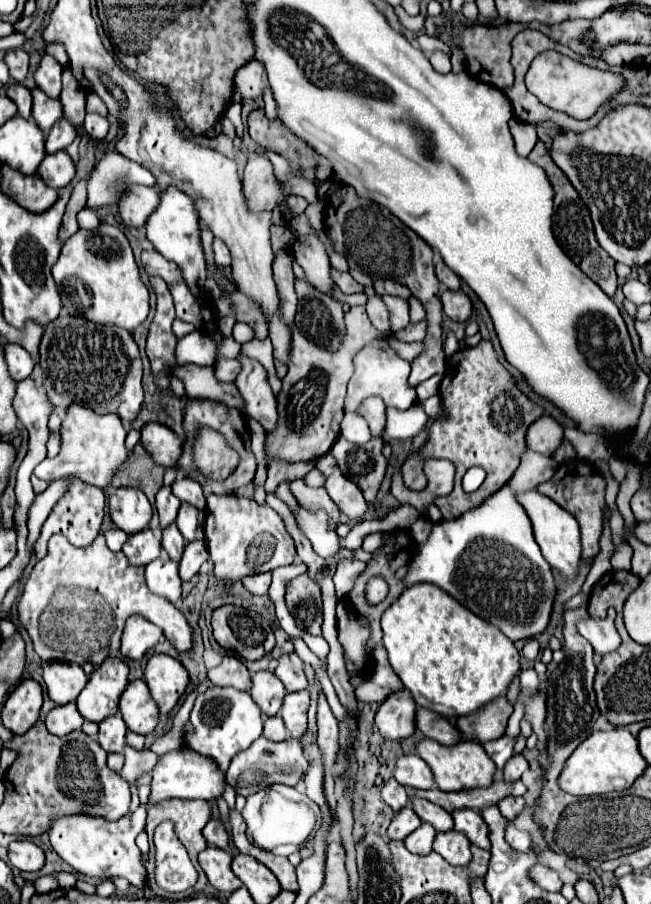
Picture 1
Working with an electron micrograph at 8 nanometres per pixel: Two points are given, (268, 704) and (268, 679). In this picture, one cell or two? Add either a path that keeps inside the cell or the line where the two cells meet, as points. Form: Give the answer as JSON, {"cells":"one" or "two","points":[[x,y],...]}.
{"cells":"one","points":[[263,691]]}

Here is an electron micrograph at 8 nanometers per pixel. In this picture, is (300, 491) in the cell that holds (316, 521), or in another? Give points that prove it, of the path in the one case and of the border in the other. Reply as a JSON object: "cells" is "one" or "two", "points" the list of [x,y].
{"cells":"two","points":[[299,506],[306,508],[308,511],[325,511],[328,516],[328,527],[330,528],[330,531],[335,531]]}

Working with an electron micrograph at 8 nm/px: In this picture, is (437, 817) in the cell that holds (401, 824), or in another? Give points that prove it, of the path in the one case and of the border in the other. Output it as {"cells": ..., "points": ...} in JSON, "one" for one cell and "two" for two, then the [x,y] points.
{"cells":"two","points":[[411,804],[413,810],[415,811],[415,814],[419,816],[419,818],[422,820],[422,823]]}

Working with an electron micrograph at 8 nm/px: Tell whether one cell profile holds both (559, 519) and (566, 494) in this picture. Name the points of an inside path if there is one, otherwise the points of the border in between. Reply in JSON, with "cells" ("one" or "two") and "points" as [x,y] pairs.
{"cells":"two","points":[[537,489],[541,494],[554,500],[561,508],[568,510],[577,520],[580,528],[581,558],[583,562]]}

